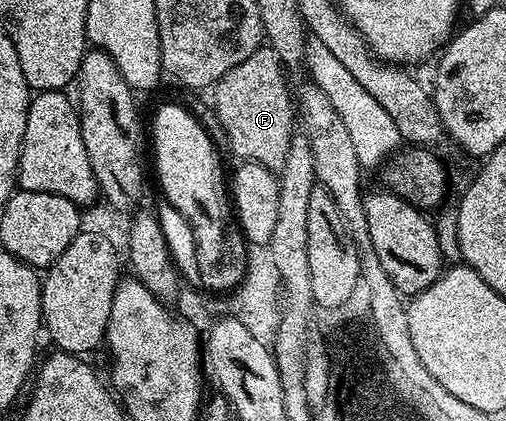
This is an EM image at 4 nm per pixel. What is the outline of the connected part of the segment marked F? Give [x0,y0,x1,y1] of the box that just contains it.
[212,47,296,171]

